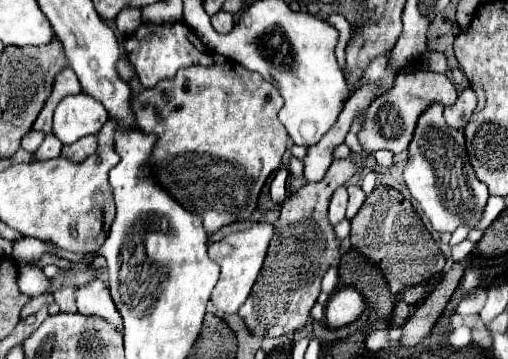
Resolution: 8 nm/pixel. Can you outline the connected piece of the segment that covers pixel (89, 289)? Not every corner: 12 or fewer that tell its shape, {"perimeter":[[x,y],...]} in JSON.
{"perimeter":[[101,278],[77,286],[79,314],[101,316],[117,330],[119,312]]}

